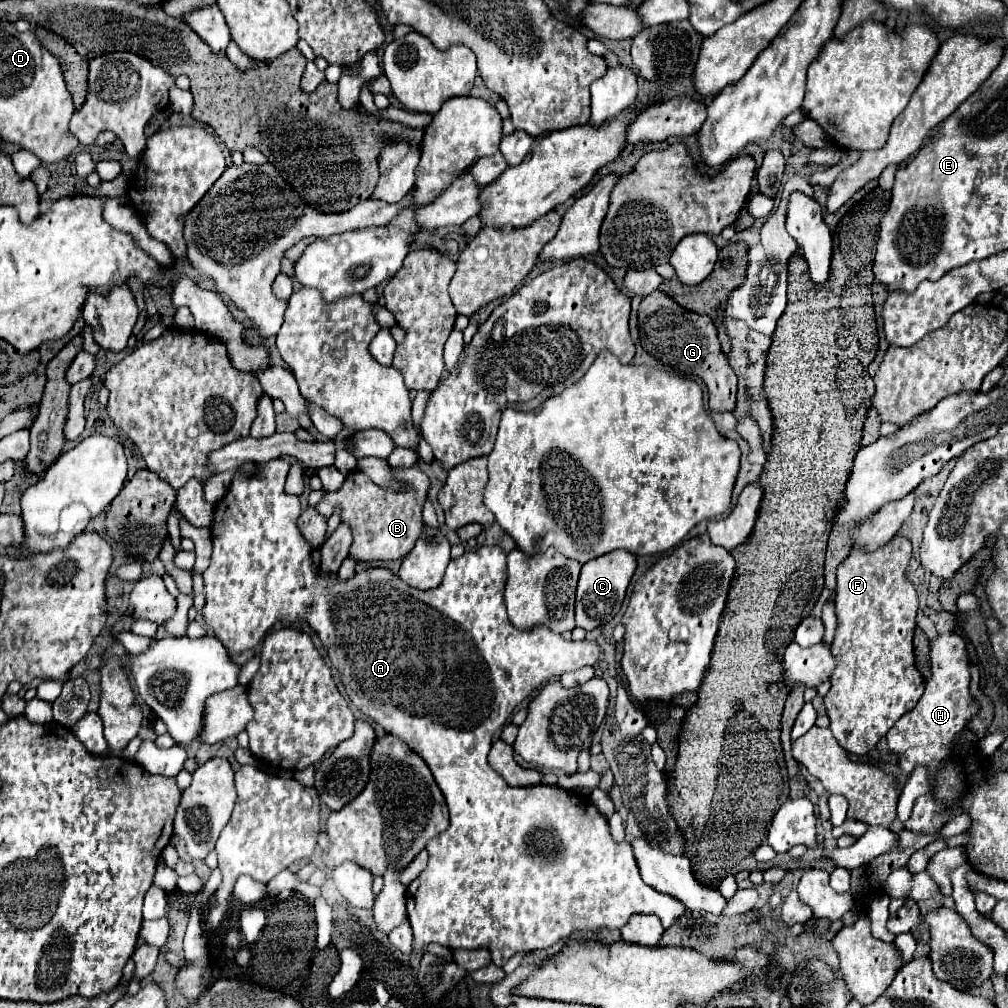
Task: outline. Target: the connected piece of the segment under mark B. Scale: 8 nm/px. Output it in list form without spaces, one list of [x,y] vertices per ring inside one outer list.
[[[417,463],[411,467],[395,467],[393,475],[395,479],[403,481],[405,489],[383,489],[375,485],[367,475],[361,475],[361,471],[355,471],[345,479],[343,487],[337,493],[327,493],[317,505],[317,511],[327,517],[333,513],[335,505],[341,505],[341,521],[349,523],[353,531],[353,545],[349,557],[357,561],[401,559],[413,549],[413,543],[419,539],[423,531],[421,511],[429,495],[429,477]]]

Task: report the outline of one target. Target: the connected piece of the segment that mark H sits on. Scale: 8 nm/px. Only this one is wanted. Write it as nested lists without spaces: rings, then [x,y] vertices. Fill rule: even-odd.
[[[955,633],[939,635],[931,643],[931,677],[925,679],[925,693],[913,711],[903,715],[887,733],[887,745],[899,755],[899,765],[905,775],[915,765],[927,765],[931,769],[931,785],[937,763],[947,757],[947,747],[953,737],[967,725],[977,713],[977,705],[969,693],[969,655],[965,651],[965,639]]]

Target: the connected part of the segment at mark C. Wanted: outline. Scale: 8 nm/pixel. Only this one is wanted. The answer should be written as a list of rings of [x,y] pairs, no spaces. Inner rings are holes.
[[[613,551],[609,555],[597,557],[593,561],[587,561],[581,567],[581,577],[577,585],[577,599],[575,599],[575,625],[583,627],[585,631],[593,631],[595,627],[601,627],[609,623],[615,613],[619,611],[627,585],[635,573],[635,557],[629,551]]]

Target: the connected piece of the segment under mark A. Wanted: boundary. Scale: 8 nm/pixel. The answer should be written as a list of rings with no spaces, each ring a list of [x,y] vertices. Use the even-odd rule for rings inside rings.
[[[277,457],[277,459],[271,459],[267,463],[251,463],[251,465],[255,467],[255,471],[247,475],[243,469],[239,469],[235,473],[231,485],[227,487],[227,493],[223,495],[223,499],[215,503],[215,513],[213,513],[213,523],[211,523],[213,555],[211,555],[209,569],[203,573],[205,599],[207,599],[205,609],[203,609],[203,617],[205,617],[207,625],[213,629],[215,637],[231,653],[243,653],[247,649],[255,649],[267,637],[267,631],[271,631],[271,627],[277,621],[287,621],[287,619],[289,619],[289,623],[293,623],[297,619],[307,621],[309,627],[321,639],[323,647],[327,649],[329,659],[331,659],[333,667],[339,671],[341,683],[345,685],[345,691],[347,691],[349,699],[353,701],[353,705],[357,709],[361,709],[369,719],[379,723],[389,735],[407,743],[413,749],[413,753],[421,755],[425,759],[425,763],[429,765],[439,789],[445,795],[445,801],[447,801],[447,807],[449,807],[449,813],[451,813],[451,825],[449,825],[447,831],[439,833],[435,839],[431,839],[427,843],[425,849],[429,853],[429,863],[427,863],[425,871],[407,887],[407,895],[411,897],[411,901],[407,901],[407,917],[409,917],[409,923],[413,927],[413,957],[421,959],[425,955],[425,947],[431,945],[431,943],[437,943],[437,945],[447,947],[451,951],[487,947],[491,951],[493,963],[497,967],[503,967],[509,961],[509,957],[513,957],[519,951],[549,949],[557,941],[569,941],[577,933],[587,935],[587,933],[597,933],[601,929],[621,929],[633,913],[657,915],[665,929],[673,923],[673,919],[677,919],[679,915],[685,915],[687,909],[681,903],[677,903],[677,899],[673,899],[665,893],[653,891],[653,887],[649,887],[641,879],[641,873],[639,873],[637,861],[633,857],[631,845],[627,841],[615,843],[611,839],[607,819],[597,811],[597,807],[591,801],[587,801],[583,797],[577,797],[577,795],[573,795],[573,793],[569,793],[561,787],[549,787],[549,785],[509,787],[487,763],[487,753],[491,749],[491,735],[495,731],[501,731],[501,727],[505,725],[509,715],[513,715],[515,707],[523,699],[527,699],[533,691],[537,691],[541,685],[545,685],[549,679],[553,679],[561,673],[567,673],[567,671],[575,671],[583,665],[593,665],[599,659],[599,653],[601,653],[597,641],[587,641],[587,639],[569,641],[561,633],[553,633],[545,625],[537,625],[537,627],[531,627],[531,629],[517,629],[509,621],[509,617],[505,613],[505,603],[503,603],[503,589],[505,589],[505,579],[507,579],[505,553],[501,551],[501,547],[495,547],[495,545],[493,547],[483,545],[477,551],[467,551],[461,557],[451,559],[451,563],[447,565],[443,583],[435,589],[429,589],[429,591],[409,587],[395,573],[391,573],[387,567],[367,567],[363,571],[357,571],[349,579],[341,579],[337,573],[321,571],[321,567],[313,561],[313,545],[305,539],[305,535],[297,527],[297,519],[301,515],[299,497],[285,493],[285,479],[287,479],[287,473],[289,473],[289,467],[291,467],[289,461],[283,459],[283,457]]]

